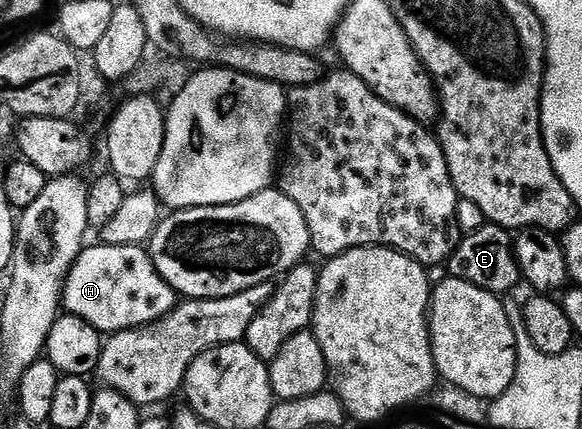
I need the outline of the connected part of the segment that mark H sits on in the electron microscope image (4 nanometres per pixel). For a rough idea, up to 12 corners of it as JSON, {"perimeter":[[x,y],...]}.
{"perimeter":[[86,245],[64,309],[105,336],[170,317],[148,249]]}

